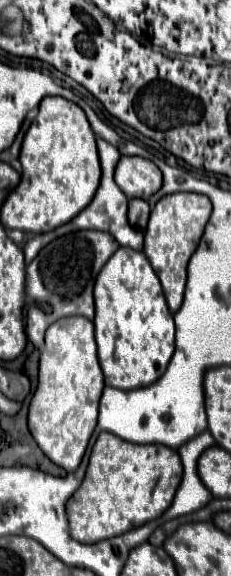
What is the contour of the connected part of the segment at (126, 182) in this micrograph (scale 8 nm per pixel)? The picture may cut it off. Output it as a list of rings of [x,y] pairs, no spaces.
[[[122,156],[116,164],[114,180],[128,198],[148,200],[162,186],[158,166],[140,156]]]

